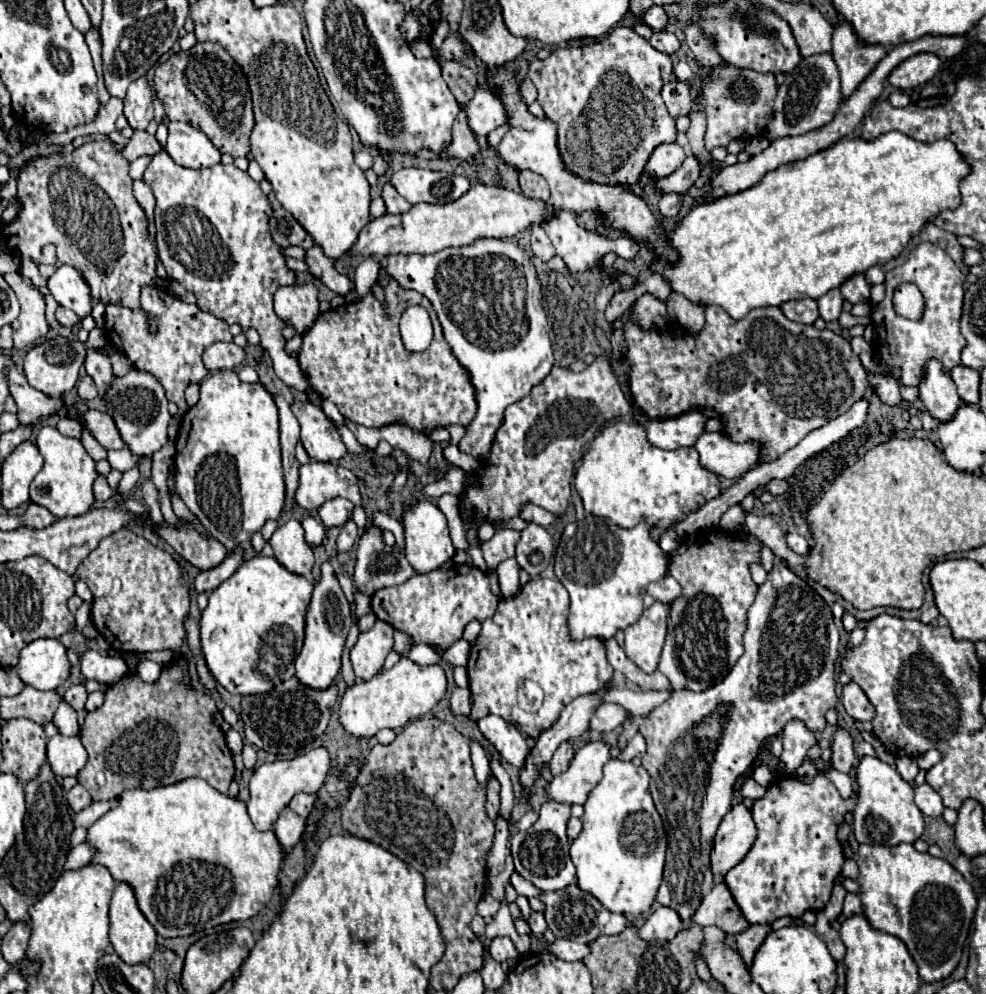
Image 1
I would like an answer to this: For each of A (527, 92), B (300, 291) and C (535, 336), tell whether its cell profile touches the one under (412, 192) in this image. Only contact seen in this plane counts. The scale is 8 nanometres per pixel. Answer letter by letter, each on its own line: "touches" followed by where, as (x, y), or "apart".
A: apart
B: apart
C: apart

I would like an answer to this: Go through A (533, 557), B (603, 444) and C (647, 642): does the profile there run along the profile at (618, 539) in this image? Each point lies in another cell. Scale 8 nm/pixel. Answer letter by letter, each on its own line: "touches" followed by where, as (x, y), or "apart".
A: touches (554, 554)
B: touches (618, 524)
C: touches (636, 622)

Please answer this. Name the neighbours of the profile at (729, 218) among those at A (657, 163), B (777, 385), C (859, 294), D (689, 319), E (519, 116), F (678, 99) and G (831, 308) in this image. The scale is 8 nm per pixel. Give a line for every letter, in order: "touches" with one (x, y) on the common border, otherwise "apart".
A: apart
B: touches (744, 316)
C: touches (850, 276)
D: touches (687, 298)
E: touches (668, 247)
F: apart
G: touches (827, 292)

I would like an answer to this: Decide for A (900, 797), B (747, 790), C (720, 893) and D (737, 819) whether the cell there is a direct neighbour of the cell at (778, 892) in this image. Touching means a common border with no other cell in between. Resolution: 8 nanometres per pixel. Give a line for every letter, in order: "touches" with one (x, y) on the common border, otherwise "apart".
A: touches (856, 802)
B: touches (762, 797)
C: touches (735, 903)
D: touches (751, 845)

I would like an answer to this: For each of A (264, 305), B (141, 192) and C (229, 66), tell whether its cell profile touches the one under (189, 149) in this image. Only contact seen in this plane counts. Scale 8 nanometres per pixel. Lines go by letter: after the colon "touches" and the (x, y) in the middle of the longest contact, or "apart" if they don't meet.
A: touches (186, 166)
B: apart
C: touches (198, 130)

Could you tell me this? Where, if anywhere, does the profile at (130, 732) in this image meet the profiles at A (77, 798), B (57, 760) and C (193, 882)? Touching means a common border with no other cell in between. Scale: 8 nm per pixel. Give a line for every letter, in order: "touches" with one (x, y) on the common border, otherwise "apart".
A: touches (87, 791)
B: touches (85, 750)
C: touches (173, 783)

